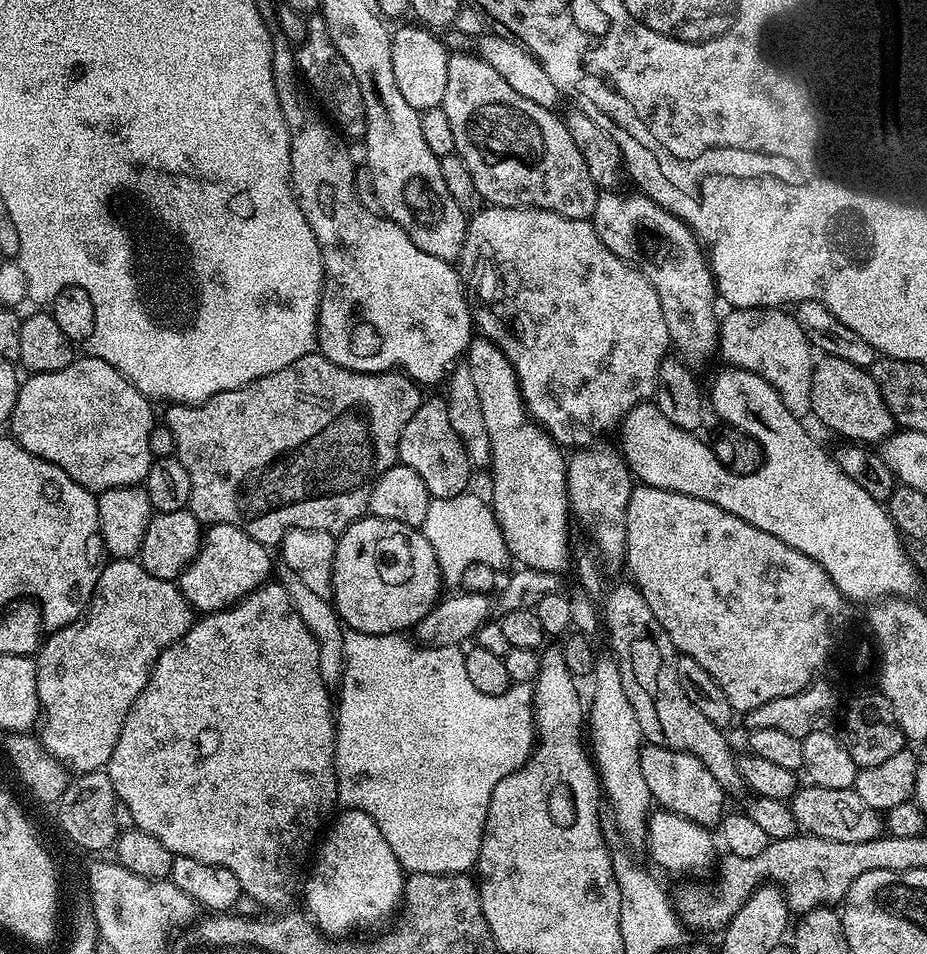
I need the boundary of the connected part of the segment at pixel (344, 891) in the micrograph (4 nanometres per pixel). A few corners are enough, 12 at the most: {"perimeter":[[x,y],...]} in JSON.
{"perimeter":[[343,813],[304,888],[325,937],[372,928],[406,873],[370,814]]}

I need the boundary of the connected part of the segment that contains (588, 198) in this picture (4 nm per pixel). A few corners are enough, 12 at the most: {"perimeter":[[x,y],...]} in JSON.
{"perimeter":[[478,54],[442,106],[481,201],[588,220],[565,121]]}

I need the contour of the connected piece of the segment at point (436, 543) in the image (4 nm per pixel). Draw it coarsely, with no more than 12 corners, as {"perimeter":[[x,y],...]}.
{"perimeter":[[472,490],[433,498],[422,531],[445,585],[503,570],[508,544]]}

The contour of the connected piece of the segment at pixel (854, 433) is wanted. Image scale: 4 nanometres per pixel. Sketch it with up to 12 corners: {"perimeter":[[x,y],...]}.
{"perimeter":[[813,363],[810,402],[830,431],[872,446],[898,428],[871,371]]}

